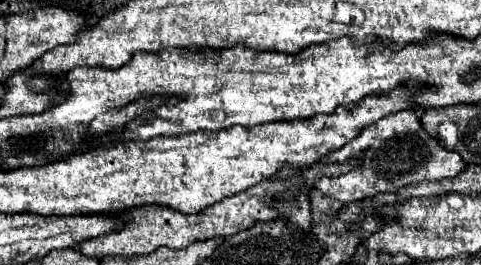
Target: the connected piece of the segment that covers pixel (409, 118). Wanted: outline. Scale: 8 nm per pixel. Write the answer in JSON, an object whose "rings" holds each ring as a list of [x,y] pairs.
{"rings":[[[399,112],[393,116],[385,116],[385,120],[379,120],[377,124],[371,124],[357,136],[357,140],[351,140],[345,148],[339,148],[337,152],[331,152],[331,156],[321,158],[321,162],[345,162],[349,158],[357,158],[363,162],[363,166],[355,168],[353,172],[347,172],[345,176],[339,178],[321,178],[317,180],[317,190],[323,194],[349,204],[349,202],[359,202],[363,198],[371,198],[381,192],[397,192],[403,186],[409,186],[413,182],[423,182],[423,180],[445,180],[453,178],[463,172],[465,162],[457,152],[449,152],[437,144],[431,136],[425,136],[421,132],[421,122],[415,112]]]}

